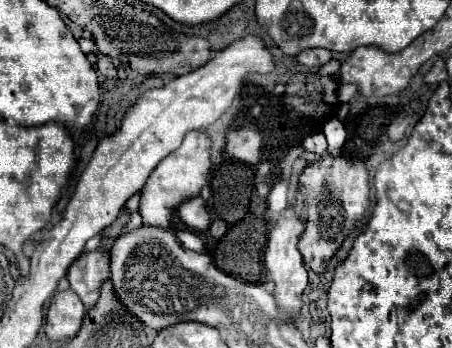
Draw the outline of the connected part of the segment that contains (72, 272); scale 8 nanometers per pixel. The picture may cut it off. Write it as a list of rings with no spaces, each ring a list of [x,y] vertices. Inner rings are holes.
[[[116,238],[108,240],[102,248],[94,250],[94,252],[82,254],[68,270],[70,290],[80,296],[86,310],[94,308],[94,304],[100,296],[100,288],[110,276],[108,264],[110,264],[110,248],[112,248],[114,240]]]

